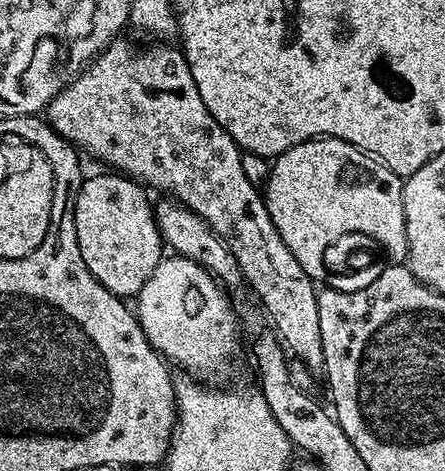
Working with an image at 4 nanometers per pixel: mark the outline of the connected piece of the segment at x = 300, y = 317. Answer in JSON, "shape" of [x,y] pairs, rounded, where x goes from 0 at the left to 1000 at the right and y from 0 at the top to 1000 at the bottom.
{"shape":[[[281,76],[256,81],[162,174],[153,174],[110,214],[106,257],[126,285],[137,285],[153,301],[164,304],[175,321],[189,323],[193,329],[200,325],[204,333],[220,335],[227,344],[238,344],[245,350],[238,355],[315,386],[328,397],[346,395],[348,401],[364,403],[364,414],[378,416],[382,423],[396,423],[416,435],[420,444],[427,444],[429,450],[443,452],[488,497],[492,510],[510,522],[519,541],[528,544],[528,552],[535,554],[535,565],[548,590],[548,605],[560,616],[562,611],[569,614],[571,628],[587,639],[587,650],[596,656],[598,671],[613,682],[609,686],[611,699],[636,728],[638,741],[656,758],[681,764],[681,773],[690,783],[706,790],[728,788],[726,713],[717,705],[717,645],[712,643],[712,616],[708,614],[706,592],[694,590],[690,577],[681,577],[681,567],[672,563],[672,552],[663,552],[663,544],[654,544],[654,527],[645,527],[645,518],[636,518],[636,501],[627,501],[627,493],[618,493],[618,476],[609,476],[609,459],[596,439],[589,406],[573,391],[564,391],[564,382],[555,382],[555,372],[546,365],[546,340],[542,338],[546,321],[542,312],[528,306],[528,297],[519,297],[519,289],[488,261],[483,246],[474,246],[474,238],[465,238],[465,229],[456,221],[456,204],[447,204],[447,187],[429,161],[429,144],[420,136],[413,113],[398,102],[387,106],[389,102],[380,93],[335,93],[328,106],[315,106],[303,91],[288,89]]]}

